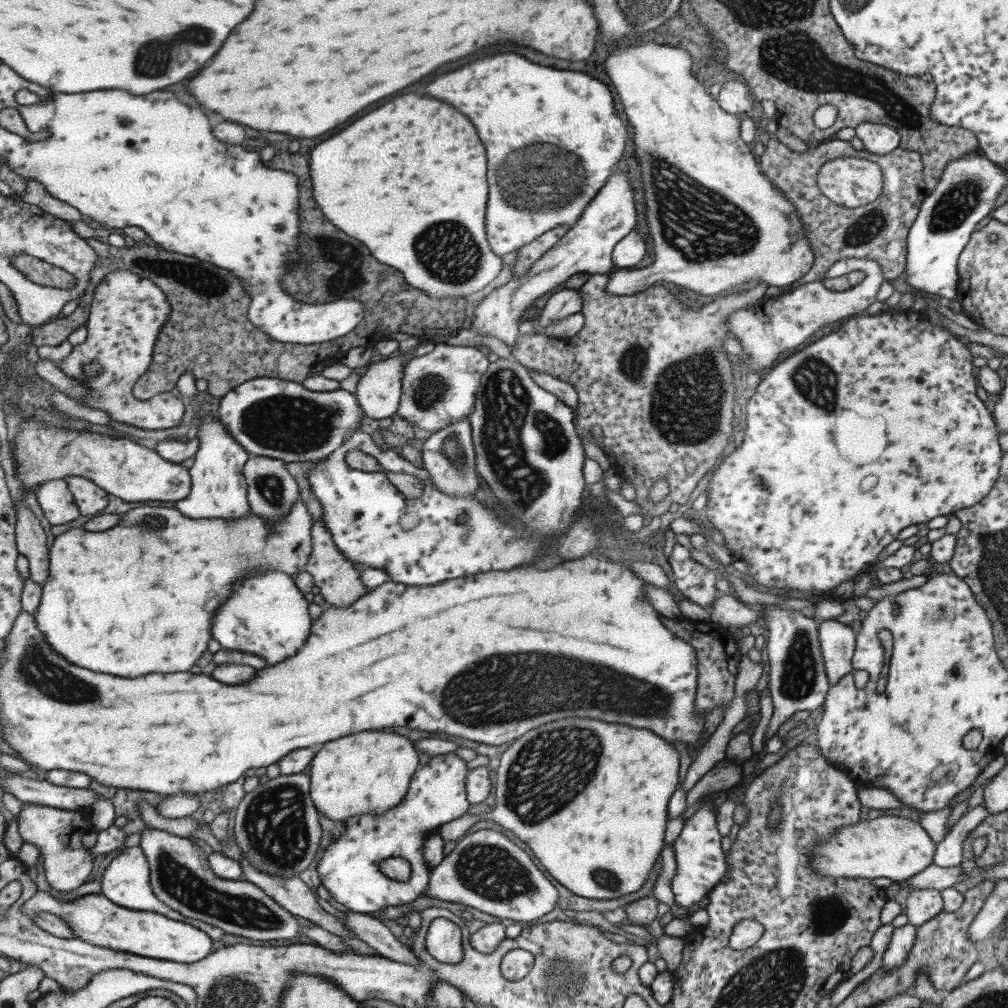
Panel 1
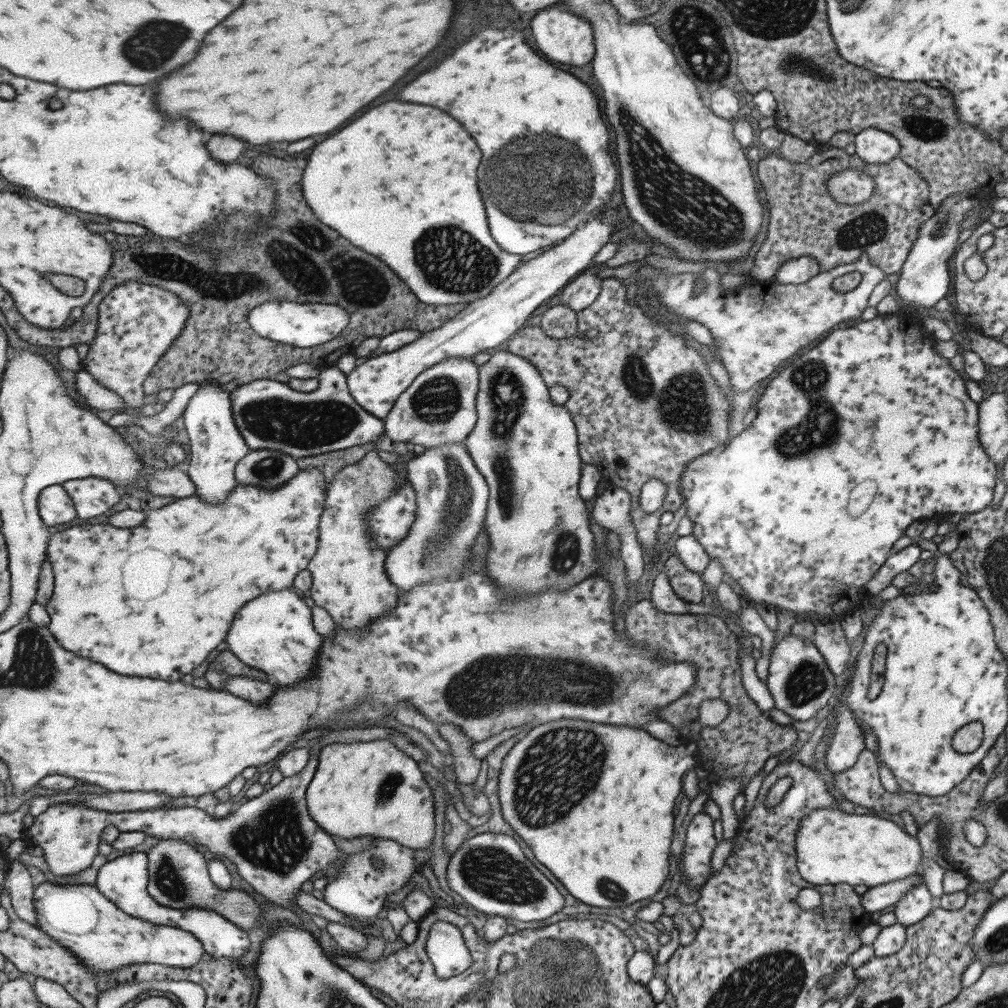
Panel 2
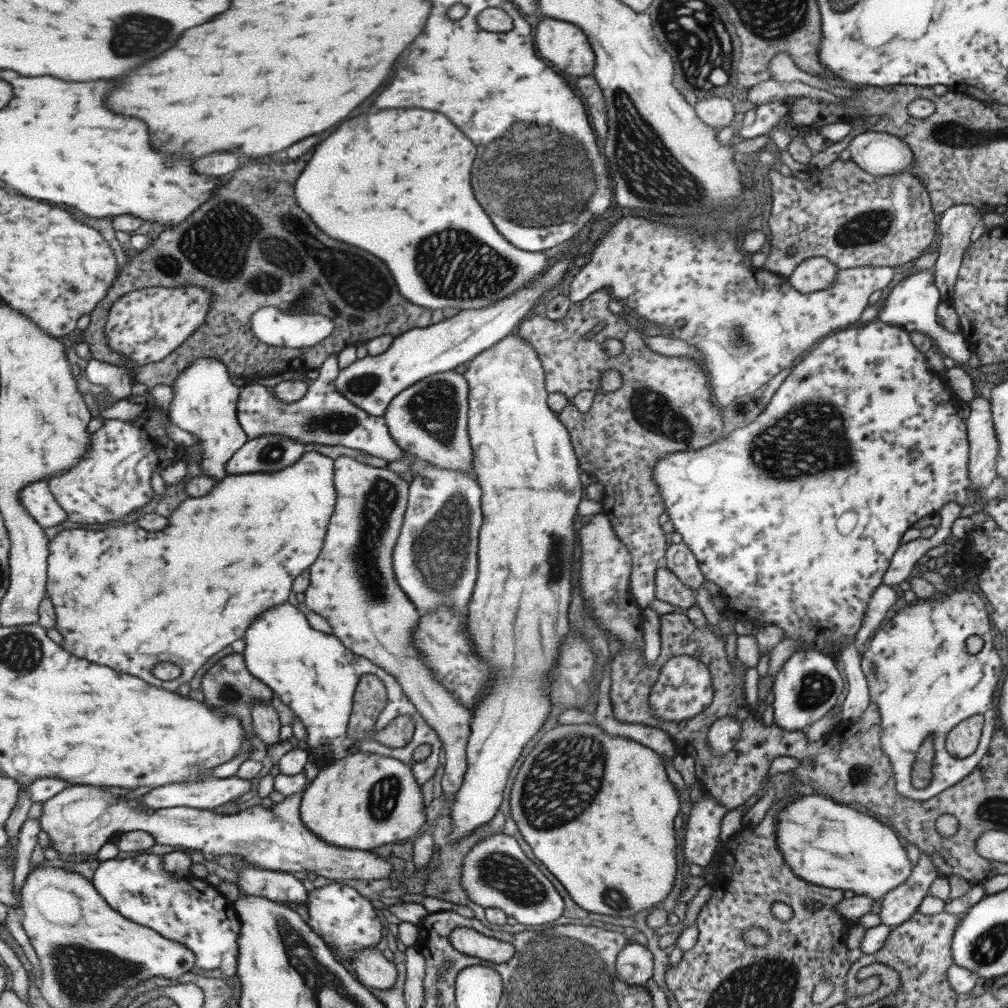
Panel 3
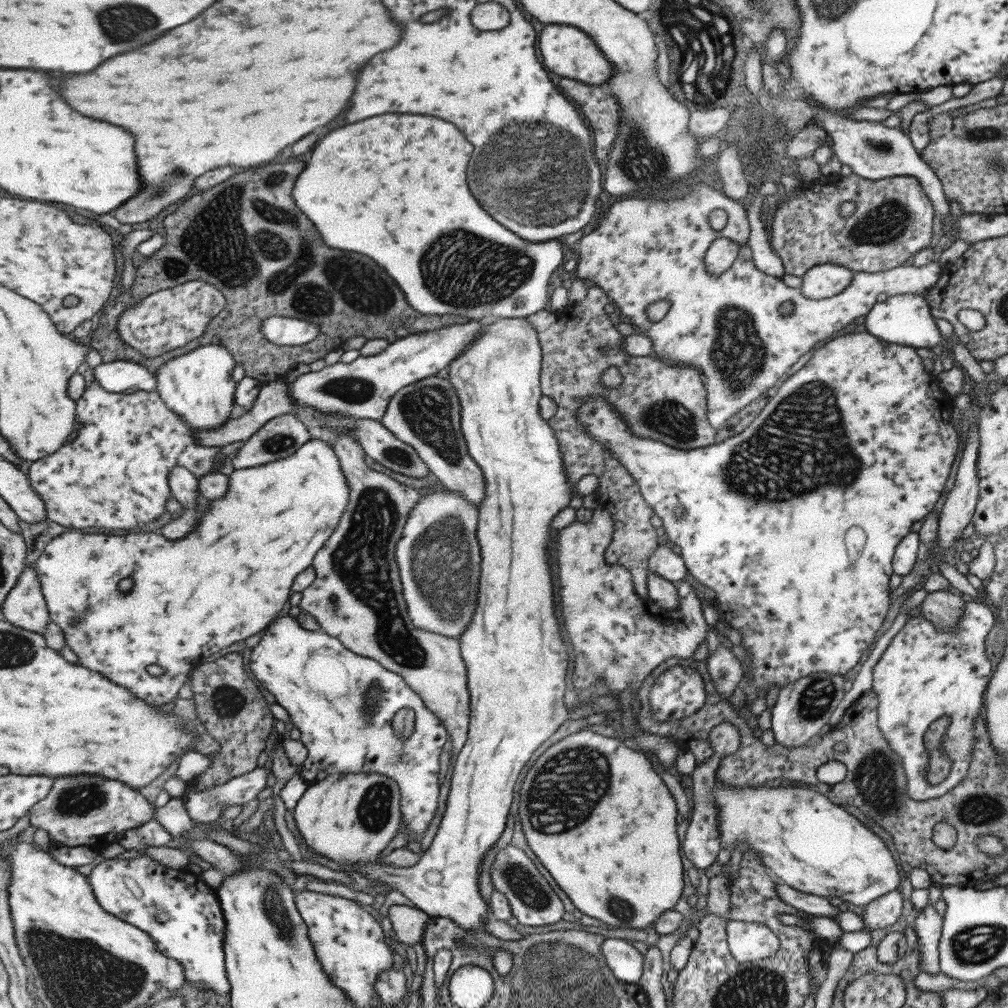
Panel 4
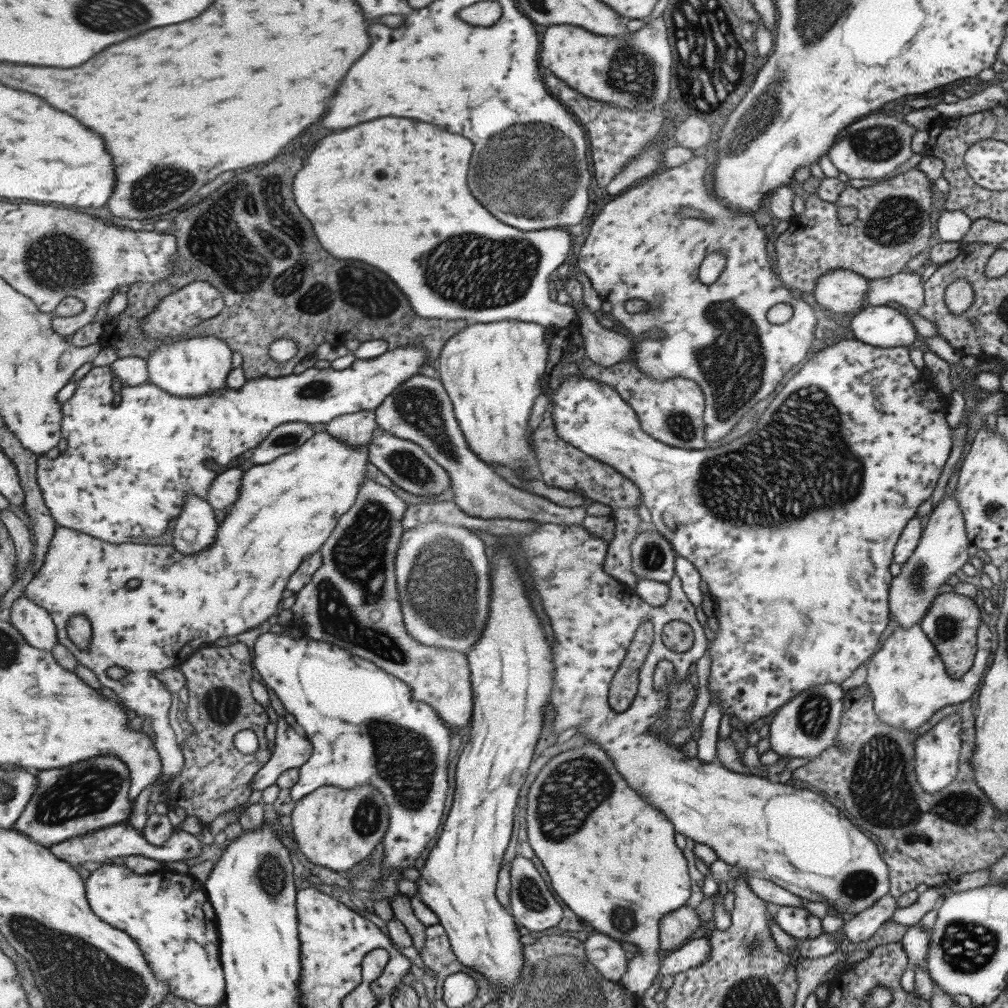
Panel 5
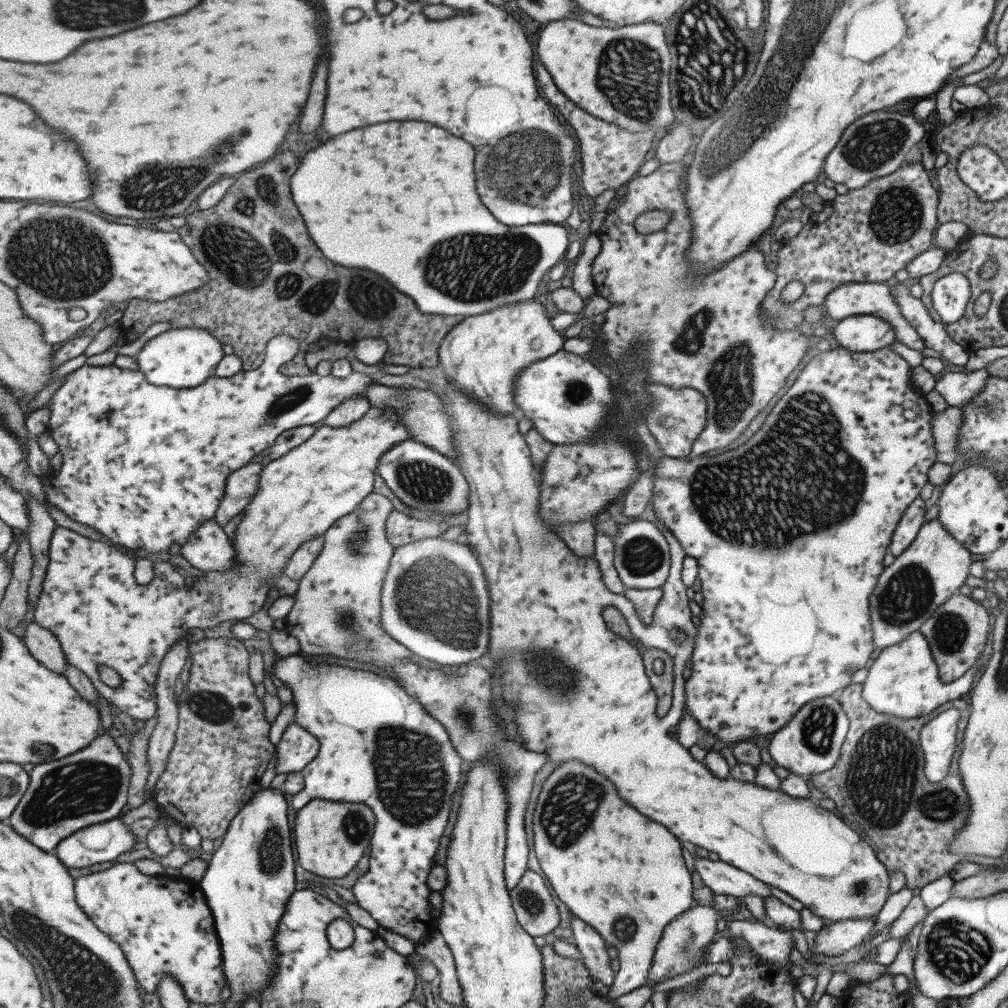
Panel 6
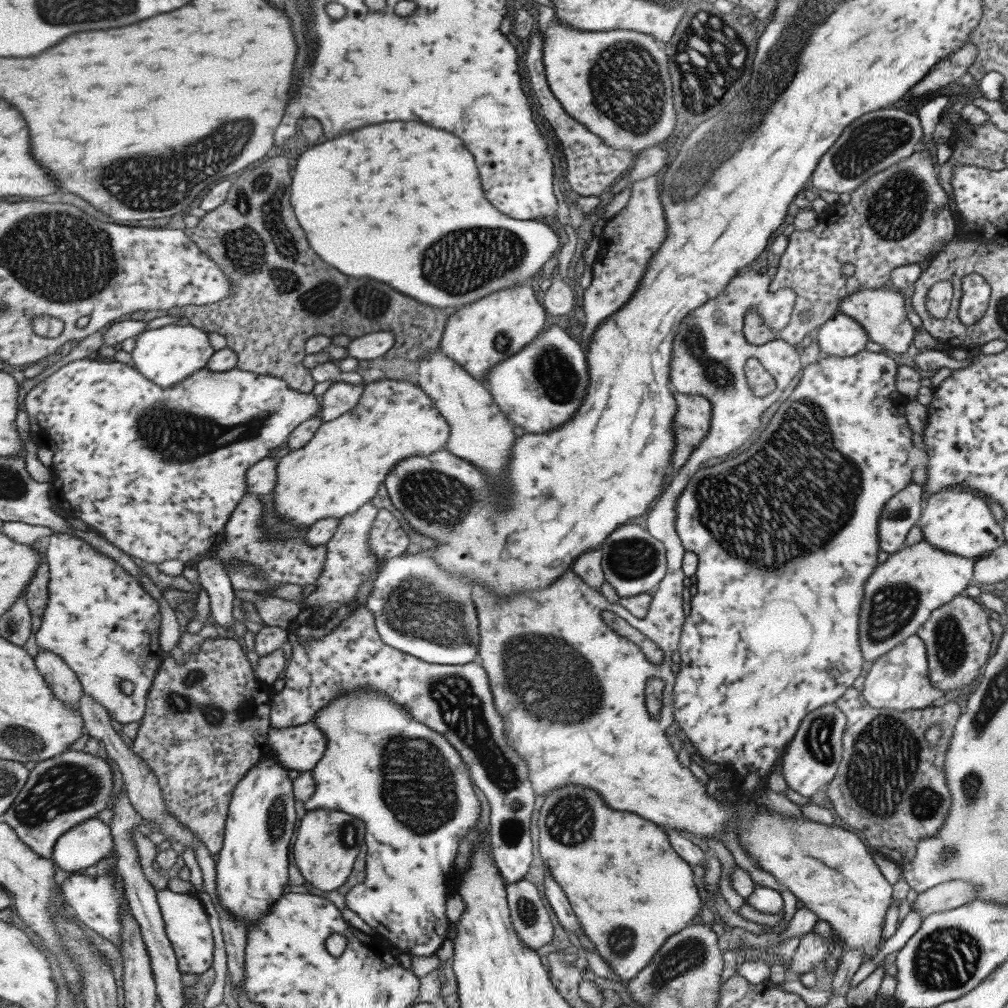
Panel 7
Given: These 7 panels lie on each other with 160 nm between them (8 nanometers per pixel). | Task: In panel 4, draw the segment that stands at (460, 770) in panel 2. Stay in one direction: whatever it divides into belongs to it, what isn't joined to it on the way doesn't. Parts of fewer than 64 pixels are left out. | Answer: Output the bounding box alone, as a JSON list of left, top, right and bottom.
[299,434,471,762]

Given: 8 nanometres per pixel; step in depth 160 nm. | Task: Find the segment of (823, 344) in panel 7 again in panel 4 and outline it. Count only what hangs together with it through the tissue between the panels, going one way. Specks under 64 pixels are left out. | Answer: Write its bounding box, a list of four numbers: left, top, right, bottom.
[863,294,941,349]

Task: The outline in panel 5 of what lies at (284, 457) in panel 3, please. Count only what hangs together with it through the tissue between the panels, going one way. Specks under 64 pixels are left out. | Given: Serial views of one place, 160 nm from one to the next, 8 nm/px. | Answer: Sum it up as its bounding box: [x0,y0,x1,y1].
[252,422,316,465]

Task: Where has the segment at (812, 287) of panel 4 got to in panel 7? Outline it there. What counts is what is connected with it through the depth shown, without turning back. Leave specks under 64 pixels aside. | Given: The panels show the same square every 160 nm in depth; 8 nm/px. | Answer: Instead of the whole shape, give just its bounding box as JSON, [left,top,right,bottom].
[839,288,914,354]

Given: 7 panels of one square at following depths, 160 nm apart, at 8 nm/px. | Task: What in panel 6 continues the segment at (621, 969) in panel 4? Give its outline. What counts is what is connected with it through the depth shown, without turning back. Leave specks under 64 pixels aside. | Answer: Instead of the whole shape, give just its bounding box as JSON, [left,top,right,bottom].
[569,914,613,988]

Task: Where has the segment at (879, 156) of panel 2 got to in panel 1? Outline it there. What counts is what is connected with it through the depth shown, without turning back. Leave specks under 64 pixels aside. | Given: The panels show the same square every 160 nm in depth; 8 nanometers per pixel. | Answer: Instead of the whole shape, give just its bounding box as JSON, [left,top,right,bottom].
[854,122,899,154]

